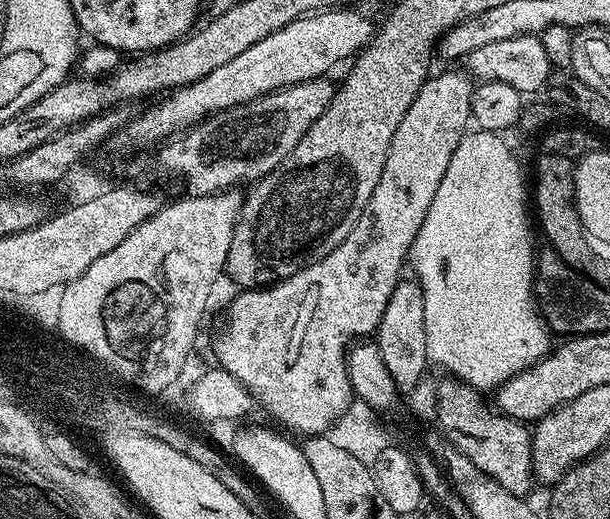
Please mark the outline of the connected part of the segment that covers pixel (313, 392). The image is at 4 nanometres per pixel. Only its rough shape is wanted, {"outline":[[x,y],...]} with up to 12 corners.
{"outline":[[433,73],[367,211],[329,254],[241,289],[215,365],[300,436],[354,399],[470,130],[474,79]]}

